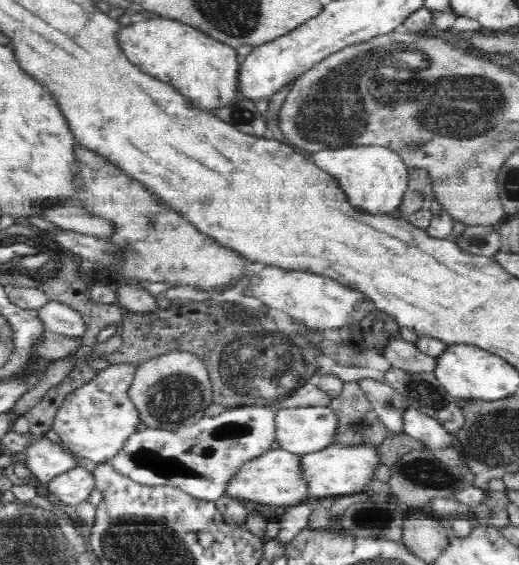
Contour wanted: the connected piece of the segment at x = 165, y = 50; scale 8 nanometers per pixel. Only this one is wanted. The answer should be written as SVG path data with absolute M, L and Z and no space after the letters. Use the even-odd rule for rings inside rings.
M151 19L123 27L119 33L119 47L141 71L171 83L181 95L189 97L195 107L203 111L218 110L238 98L240 63L234 47L215 41L205 33L179 23L175 19Z

